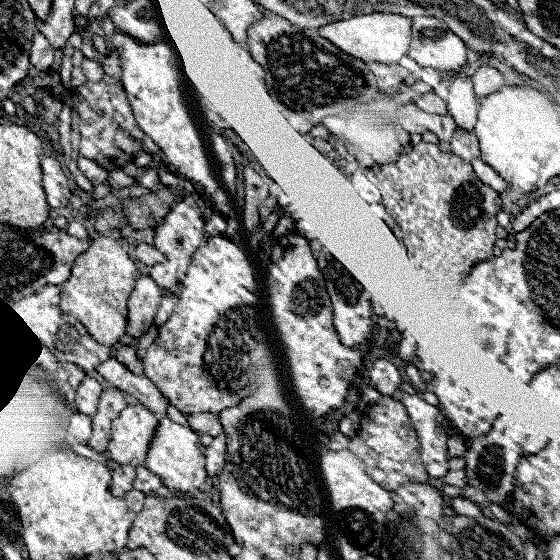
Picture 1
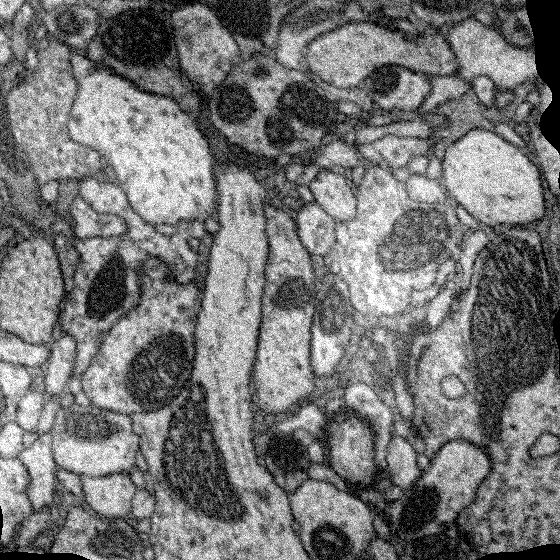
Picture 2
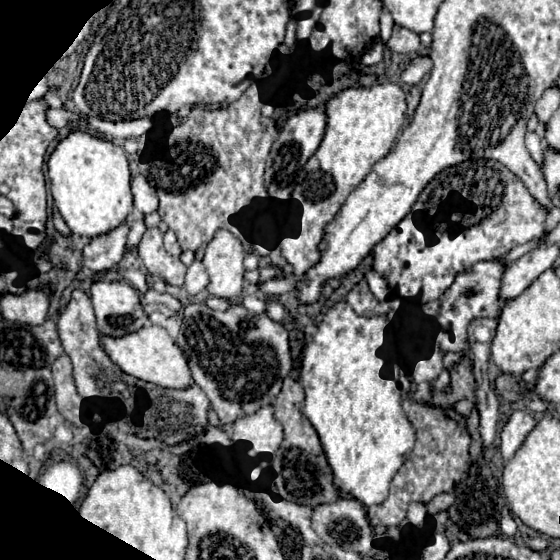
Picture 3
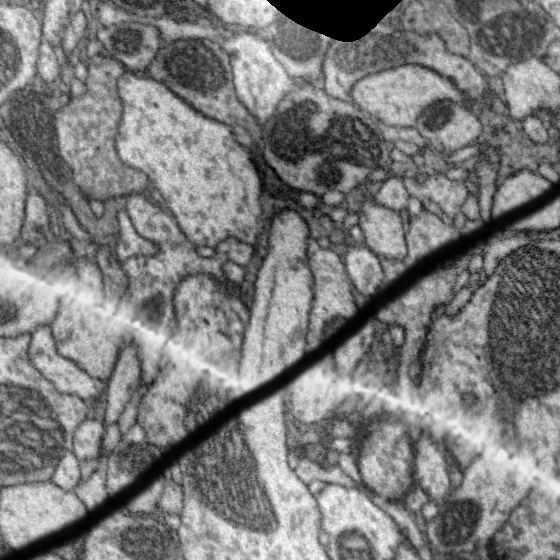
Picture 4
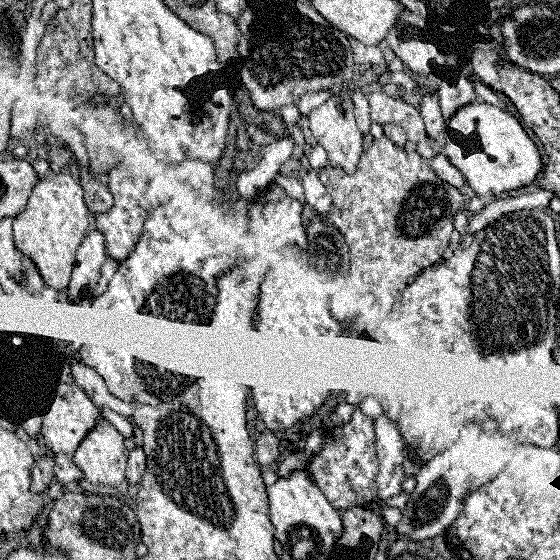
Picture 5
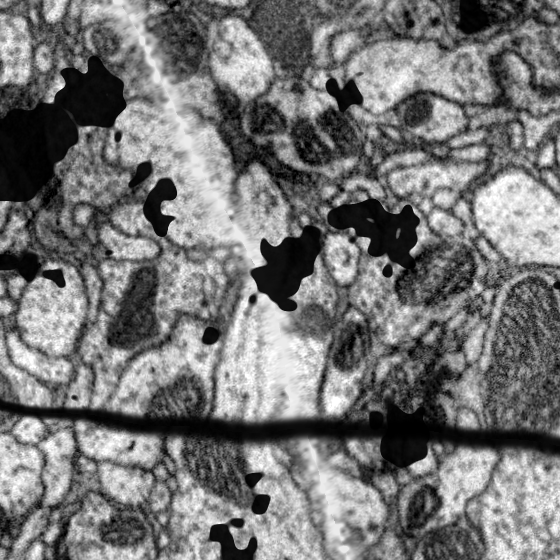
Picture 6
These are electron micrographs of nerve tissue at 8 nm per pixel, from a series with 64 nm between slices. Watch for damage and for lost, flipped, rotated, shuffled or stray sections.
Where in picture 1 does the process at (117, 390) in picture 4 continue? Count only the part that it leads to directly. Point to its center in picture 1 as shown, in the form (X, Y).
(143, 304)

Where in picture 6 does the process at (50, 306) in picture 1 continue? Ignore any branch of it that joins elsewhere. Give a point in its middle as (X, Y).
(51, 371)

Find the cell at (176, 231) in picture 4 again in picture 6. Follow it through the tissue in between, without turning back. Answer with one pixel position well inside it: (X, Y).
(139, 301)

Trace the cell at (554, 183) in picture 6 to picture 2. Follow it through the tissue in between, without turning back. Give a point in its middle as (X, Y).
(507, 132)

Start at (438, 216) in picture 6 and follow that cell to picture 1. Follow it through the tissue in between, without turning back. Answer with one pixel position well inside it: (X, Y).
(489, 177)

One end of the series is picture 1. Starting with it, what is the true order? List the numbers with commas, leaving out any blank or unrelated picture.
1, 5, 3, 4, 2, 6

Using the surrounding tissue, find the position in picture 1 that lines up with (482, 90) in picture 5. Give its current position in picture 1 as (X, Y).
(514, 77)

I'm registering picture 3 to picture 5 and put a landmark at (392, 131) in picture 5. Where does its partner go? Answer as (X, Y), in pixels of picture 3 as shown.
(174, 249)

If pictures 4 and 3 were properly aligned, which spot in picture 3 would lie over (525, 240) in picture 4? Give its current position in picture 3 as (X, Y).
(108, 126)

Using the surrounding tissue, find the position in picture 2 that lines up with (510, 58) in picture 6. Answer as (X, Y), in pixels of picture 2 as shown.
(475, 34)

